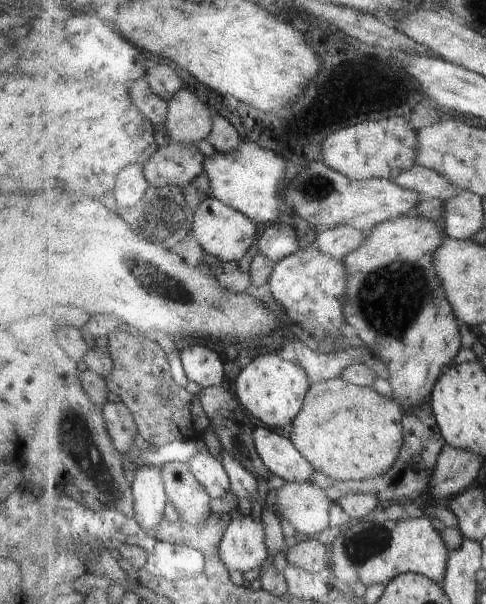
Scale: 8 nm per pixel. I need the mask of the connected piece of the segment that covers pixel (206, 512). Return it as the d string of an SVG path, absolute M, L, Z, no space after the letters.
M182 461L165 463L162 474L166 480L168 500L174 504L181 520L190 524L204 522L210 516L210 496L206 486L196 478L190 464Z

